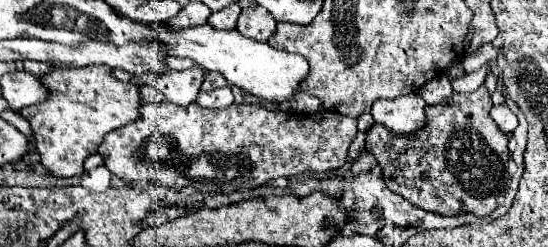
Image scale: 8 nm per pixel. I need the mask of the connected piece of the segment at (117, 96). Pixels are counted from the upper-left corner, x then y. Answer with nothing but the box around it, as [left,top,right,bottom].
[19,66,139,178]

